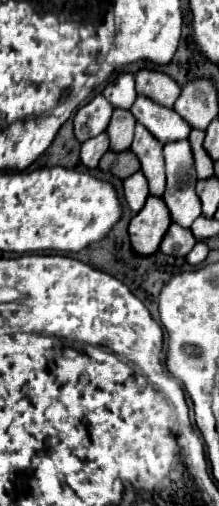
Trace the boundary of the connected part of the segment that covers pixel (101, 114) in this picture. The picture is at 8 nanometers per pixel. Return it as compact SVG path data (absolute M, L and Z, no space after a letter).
M102 94L92 98L88 106L82 106L74 116L74 136L82 144L98 134L102 134L110 122L114 108Z

